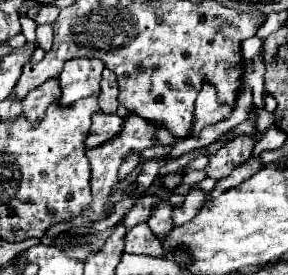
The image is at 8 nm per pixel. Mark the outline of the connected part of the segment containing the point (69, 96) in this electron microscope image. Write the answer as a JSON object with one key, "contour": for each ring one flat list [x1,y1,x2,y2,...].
{"contour":[[70,59,66,61,60,73,62,97,60,105,70,105,82,97,96,95,100,91,100,77,104,71,104,63,100,59]]}

